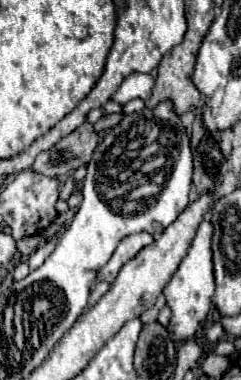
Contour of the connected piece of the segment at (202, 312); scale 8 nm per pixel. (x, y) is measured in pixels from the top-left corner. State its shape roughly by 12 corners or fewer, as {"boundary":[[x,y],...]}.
{"boundary":[[202,221],[164,287],[174,341],[194,337],[214,297],[212,223]]}

